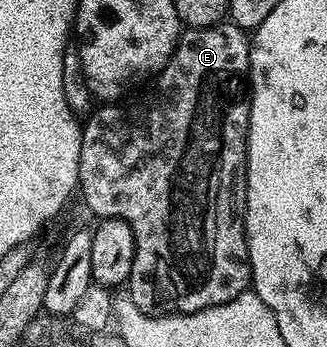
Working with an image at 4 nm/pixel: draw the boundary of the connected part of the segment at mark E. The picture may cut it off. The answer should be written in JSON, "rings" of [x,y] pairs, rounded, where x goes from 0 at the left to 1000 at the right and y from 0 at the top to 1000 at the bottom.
{"rings":[[[682,61],[657,78],[560,86],[526,164],[480,219],[483,288],[471,297],[471,331],[440,334],[434,354],[398,354],[394,326],[361,308],[373,303],[300,303],[312,308],[291,305],[251,354],[235,548],[245,562],[251,550],[251,573],[281,617],[312,631],[376,631],[404,660],[416,741],[404,741],[391,856],[434,896],[508,902],[529,890],[541,905],[572,908],[590,896],[618,896],[627,885],[685,879],[768,824],[765,732],[752,703],[752,386],[765,380],[765,288],[758,228],[746,213],[765,202],[765,130],[755,92],[706,61]]]}

